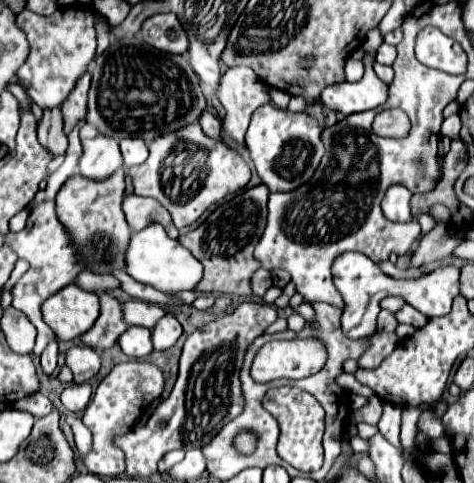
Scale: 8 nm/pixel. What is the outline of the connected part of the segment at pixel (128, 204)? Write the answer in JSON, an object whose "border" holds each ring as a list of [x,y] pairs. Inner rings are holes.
{"border":[[[130,194],[130,196],[124,198],[122,208],[124,208],[124,214],[126,214],[126,222],[132,230],[142,230],[148,224],[158,222],[158,224],[164,226],[168,236],[178,238],[178,228],[172,224],[170,212],[164,206],[160,206],[156,200]]]}

